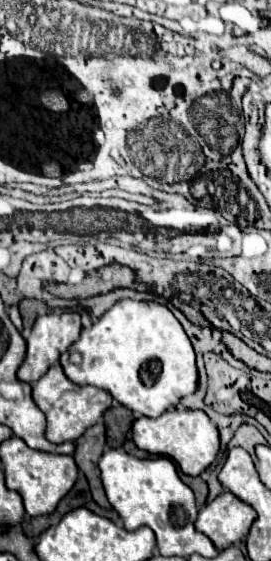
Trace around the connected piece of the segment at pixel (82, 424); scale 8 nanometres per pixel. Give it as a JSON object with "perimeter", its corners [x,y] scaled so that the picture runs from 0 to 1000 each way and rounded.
{"perimeter":[[[196,647],[181,661],[122,686],[122,715],[173,743],[173,772],[166,772],[173,783],[188,790],[232,790],[232,786],[284,786],[321,761],[373,750],[380,736],[410,725],[417,708],[380,693],[328,686],[299,690],[255,679],[247,668],[232,665],[232,654],[218,647]]]}

